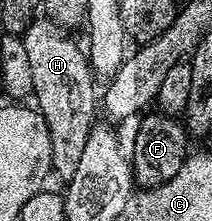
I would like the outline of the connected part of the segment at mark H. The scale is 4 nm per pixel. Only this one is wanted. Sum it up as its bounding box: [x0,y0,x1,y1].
[23,17,99,183]

